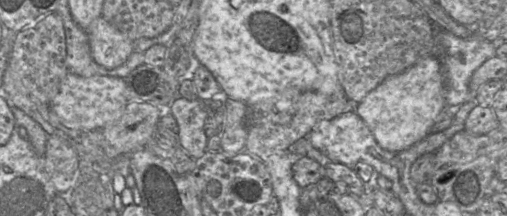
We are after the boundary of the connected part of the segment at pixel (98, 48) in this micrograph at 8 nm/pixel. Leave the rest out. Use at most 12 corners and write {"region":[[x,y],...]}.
{"region":[[103,16],[86,33],[92,58],[119,67],[134,42]]}

